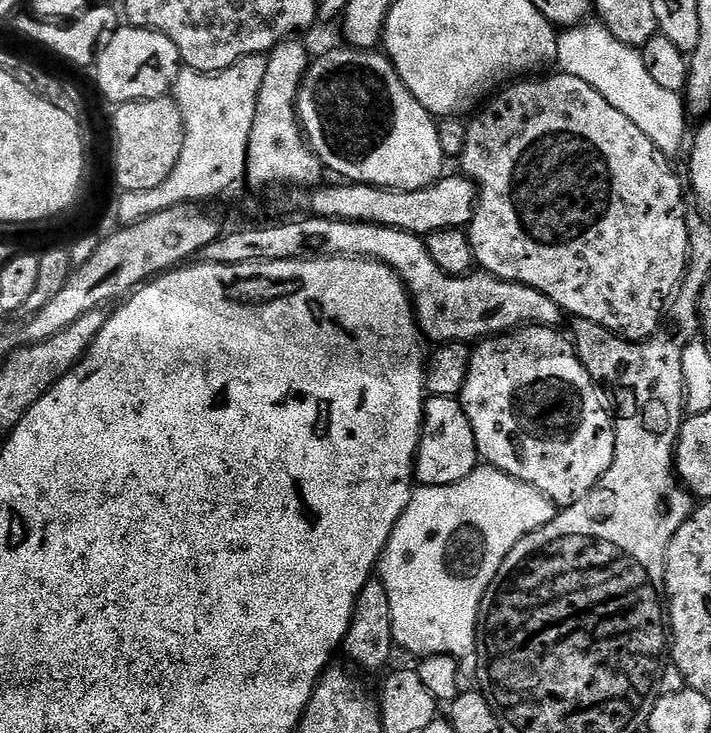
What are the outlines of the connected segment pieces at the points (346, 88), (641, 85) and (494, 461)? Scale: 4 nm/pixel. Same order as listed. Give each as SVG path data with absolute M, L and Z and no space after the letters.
M343 46L344 48L332 48L329 52L324 52L320 57L313 59L308 66L308 73L304 76L302 86L298 90L298 98L296 99L296 113L300 119L300 127L304 129L304 135L308 138L308 143L316 152L316 157L323 162L325 169L329 173L337 172L337 177L343 178L345 181L354 184L373 184L379 188L397 188L398 190L418 190L430 186L434 181L439 180L445 175L446 158L442 154L442 145L438 143L438 130L436 129L437 121L432 113L426 111L422 106L422 102L418 102L418 98L414 98L414 94L410 94L410 90L406 90L406 86L402 82L400 75L396 73L396 67L392 65L387 55L380 50L365 50L363 48L354 48L351 46Z
M584 22L561 31L556 37L555 63L559 71L582 78L582 82L594 86L594 90L598 90L614 110L626 114L626 118L630 118L630 122L634 122L634 126L638 126L638 130L642 130L642 134L646 134L646 138L650 138L664 156L675 158L683 148L685 151L690 136L690 116L686 111L685 97L658 86L650 70L646 70L643 55L629 44L618 42L618 38L614 38L603 24Z
M530 324L498 336L489 336L479 341L471 349L472 361L468 367L466 386L458 399L464 405L466 418L470 418L470 426L474 430L474 442L476 443L480 460L489 468L497 468L522 482L526 482L530 486L534 486L539 492L546 494L553 504L561 509L566 509L574 502L578 502L584 496L587 496L588 491L600 481L602 474L606 474L606 470L610 470L610 466L614 462L616 425L614 423L614 408L610 403L609 393L586 370L586 366L581 362L580 355L576 352L571 339L565 333L563 336L562 333L556 331L560 330L543 324Z

